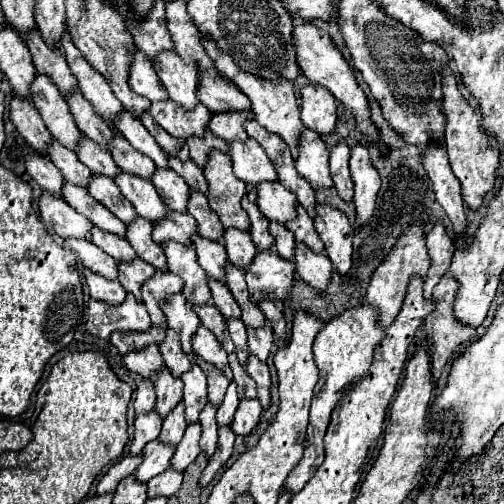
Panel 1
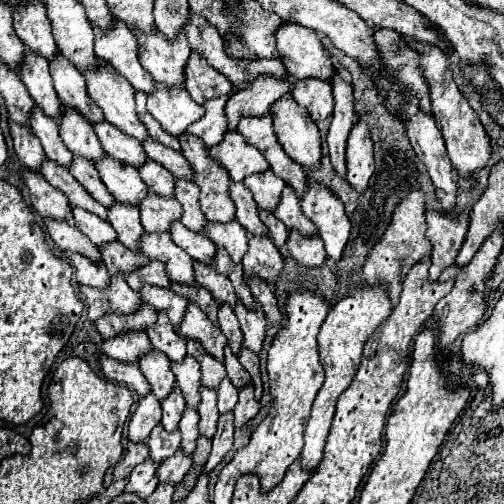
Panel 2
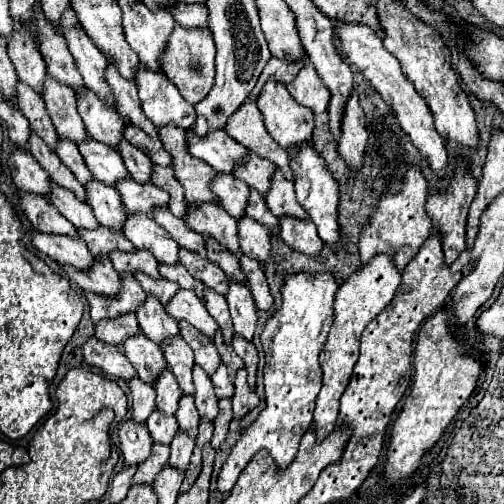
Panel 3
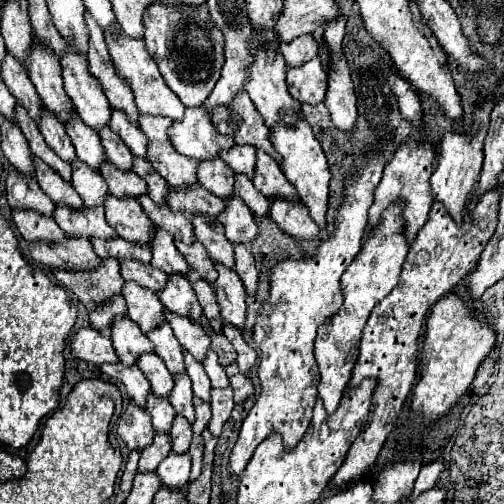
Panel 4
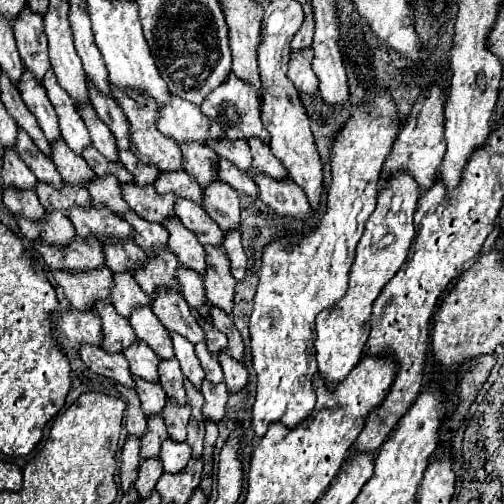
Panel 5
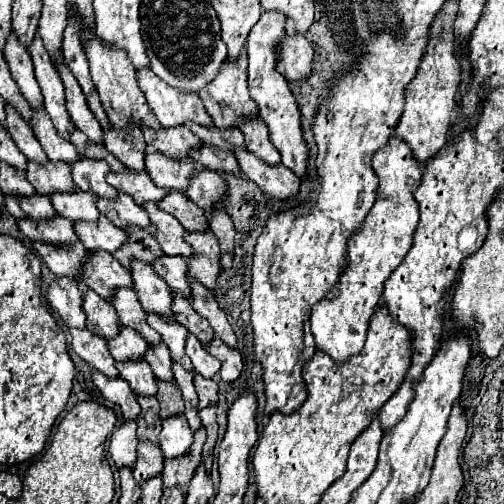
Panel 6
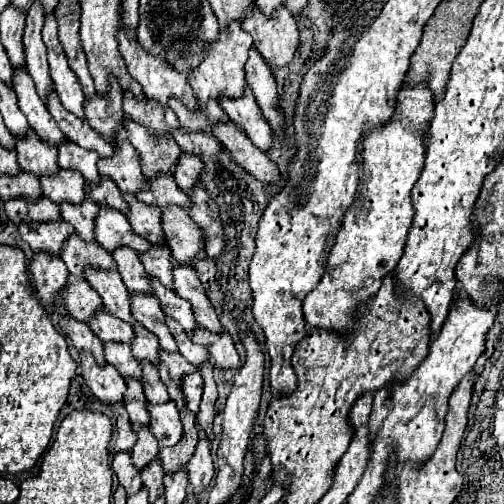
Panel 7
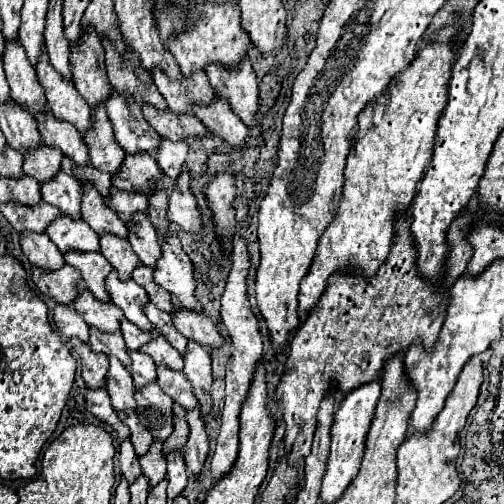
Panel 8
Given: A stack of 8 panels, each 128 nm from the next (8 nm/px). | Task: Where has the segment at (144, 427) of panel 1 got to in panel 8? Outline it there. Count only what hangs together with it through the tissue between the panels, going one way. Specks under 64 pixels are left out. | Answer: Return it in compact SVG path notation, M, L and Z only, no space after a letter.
M56 306L56 310L54 310L54 324L56 324L58 334L62 334L64 338L78 338L78 340L88 344L90 328L78 316L78 312L74 312L74 308L70 308L70 306Z

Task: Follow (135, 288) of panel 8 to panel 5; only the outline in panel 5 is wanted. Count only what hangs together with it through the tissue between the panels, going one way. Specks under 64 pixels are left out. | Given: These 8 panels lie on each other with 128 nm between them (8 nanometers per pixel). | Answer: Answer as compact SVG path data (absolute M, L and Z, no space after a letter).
M170 332L172 336L172 348L174 348L174 354L182 366L182 372L184 376L194 384L194 388L200 390L202 382L204 382L204 368L194 352L194 344L188 342L184 336L176 334L176 332Z

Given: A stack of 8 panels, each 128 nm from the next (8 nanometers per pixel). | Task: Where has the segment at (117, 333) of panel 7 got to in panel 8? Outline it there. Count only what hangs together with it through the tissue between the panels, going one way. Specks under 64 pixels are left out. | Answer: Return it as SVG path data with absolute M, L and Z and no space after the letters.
M84 286L80 288L80 296L74 308L88 326L106 334L120 332L120 320L124 318L120 308L116 308L114 304L104 304L96 300Z

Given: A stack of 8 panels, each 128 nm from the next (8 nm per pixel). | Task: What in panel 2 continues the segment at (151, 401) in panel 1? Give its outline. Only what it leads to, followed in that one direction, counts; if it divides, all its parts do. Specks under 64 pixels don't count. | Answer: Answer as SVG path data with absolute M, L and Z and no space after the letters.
M104 354L100 356L100 364L102 364L102 368L112 368L112 370L110 370L110 378L116 380L116 382L126 382L126 384L130 384L130 386L138 392L140 398L144 398L144 396L148 396L148 394L152 392L148 380L146 380L144 374L136 368L136 364L122 364L122 362L112 360L112 358L104 356Z

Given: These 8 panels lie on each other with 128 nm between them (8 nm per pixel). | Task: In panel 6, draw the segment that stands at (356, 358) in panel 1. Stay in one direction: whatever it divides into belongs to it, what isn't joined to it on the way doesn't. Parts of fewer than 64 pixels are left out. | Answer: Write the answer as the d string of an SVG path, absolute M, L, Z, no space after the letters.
M392 136L390 144L386 144L384 150L374 156L374 170L380 180L378 196L362 228L348 242L350 264L340 276L334 292L320 300L320 304L316 304L310 314L316 348L340 364L348 362L364 348L370 318L380 302L384 282L406 258L418 224L418 202L414 198L414 190L422 180L422 168L414 160L410 148Z

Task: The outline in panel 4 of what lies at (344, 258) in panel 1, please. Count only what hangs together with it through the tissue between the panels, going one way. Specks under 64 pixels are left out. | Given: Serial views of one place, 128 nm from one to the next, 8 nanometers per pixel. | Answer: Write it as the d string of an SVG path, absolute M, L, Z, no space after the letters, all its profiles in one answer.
M288 120L288 124L280 124L276 132L270 132L270 140L276 152L282 156L282 170L286 178L298 190L302 202L310 210L312 220L324 230L328 198L330 198L330 170L328 170L328 160L324 156L324 150L316 140L316 136L312 134L312 128L308 126L306 120Z

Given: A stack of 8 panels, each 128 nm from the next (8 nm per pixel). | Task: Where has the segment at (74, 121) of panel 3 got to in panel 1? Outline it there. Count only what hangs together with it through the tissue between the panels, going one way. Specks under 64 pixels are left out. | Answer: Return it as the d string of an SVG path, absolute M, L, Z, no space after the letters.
M82 136L80 140L80 148L76 150L76 156L96 176L108 176L114 180L120 174L120 168L116 168L116 162L112 160L110 152L104 152L104 148L100 148L98 144L92 144L92 140L88 140L86 136Z

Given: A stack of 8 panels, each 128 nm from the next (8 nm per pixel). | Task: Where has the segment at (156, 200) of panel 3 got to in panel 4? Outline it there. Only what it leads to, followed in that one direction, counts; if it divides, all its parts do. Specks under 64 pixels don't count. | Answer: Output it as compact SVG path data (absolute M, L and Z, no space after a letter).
M104 164L102 176L110 188L110 194L116 198L138 198L148 194L148 186L138 174L120 172L114 164Z

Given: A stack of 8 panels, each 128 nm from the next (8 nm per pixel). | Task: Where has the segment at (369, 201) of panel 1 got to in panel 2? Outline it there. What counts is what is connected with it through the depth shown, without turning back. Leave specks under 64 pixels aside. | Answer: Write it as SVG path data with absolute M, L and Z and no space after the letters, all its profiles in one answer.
M356 122L346 148L346 180L356 192L364 192L368 188L368 180L374 172L374 152L372 138L368 126Z

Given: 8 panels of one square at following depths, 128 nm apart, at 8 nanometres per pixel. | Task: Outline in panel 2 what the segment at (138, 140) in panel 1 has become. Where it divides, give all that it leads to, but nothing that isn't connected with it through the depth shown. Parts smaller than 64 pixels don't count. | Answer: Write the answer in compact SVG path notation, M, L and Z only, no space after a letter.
M98 64L92 68L86 76L86 84L90 98L102 108L110 124L140 142L146 142L150 138L148 130L136 116L132 86L110 64Z

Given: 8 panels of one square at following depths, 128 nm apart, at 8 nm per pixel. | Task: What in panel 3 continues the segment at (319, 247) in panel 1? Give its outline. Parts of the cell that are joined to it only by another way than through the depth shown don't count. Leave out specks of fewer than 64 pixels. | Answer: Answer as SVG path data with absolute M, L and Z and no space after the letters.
M276 170L274 178L272 178L272 188L266 196L266 202L268 202L270 212L278 218L290 216L290 218L298 218L298 220L308 220L308 214L296 200L294 184L290 180L286 180L280 170Z

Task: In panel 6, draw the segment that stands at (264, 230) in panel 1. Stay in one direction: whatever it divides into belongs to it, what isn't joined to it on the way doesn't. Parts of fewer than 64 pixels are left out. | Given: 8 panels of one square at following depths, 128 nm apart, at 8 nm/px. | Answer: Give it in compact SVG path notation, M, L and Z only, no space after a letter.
M144 128L144 138L148 146L154 146L158 152L164 152L166 156L176 160L190 158L192 150L202 148L202 140L194 136L188 128L168 128L158 132Z

